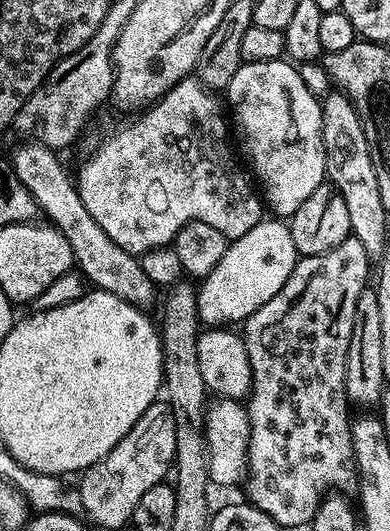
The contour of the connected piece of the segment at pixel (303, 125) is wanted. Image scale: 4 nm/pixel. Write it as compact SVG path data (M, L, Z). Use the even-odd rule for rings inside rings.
M286 59L242 63L225 89L234 127L235 124L239 127L243 139L242 155L251 159L262 199L279 218L290 218L301 206L303 197L313 194L327 175L321 100L311 93L310 86L294 67L298 68Z

